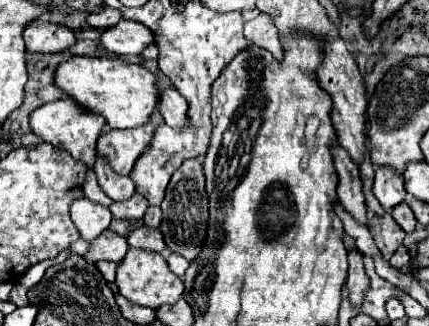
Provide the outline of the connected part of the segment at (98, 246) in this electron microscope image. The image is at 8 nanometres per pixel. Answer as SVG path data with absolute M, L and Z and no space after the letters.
M106 230L102 232L96 240L92 240L92 246L90 250L84 254L84 258L88 262L98 262L98 260L112 260L116 264L120 264L128 252L128 242L124 236L112 232L112 230Z

